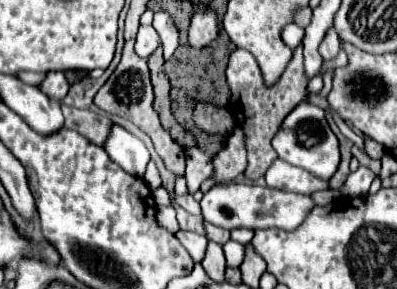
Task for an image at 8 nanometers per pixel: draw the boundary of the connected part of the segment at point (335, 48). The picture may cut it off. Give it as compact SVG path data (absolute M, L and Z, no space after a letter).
M329 28L327 36L323 38L323 42L319 46L319 52L321 52L323 60L331 60L331 58L335 58L339 54L339 50L341 50L341 40L339 40L337 32L333 28Z

